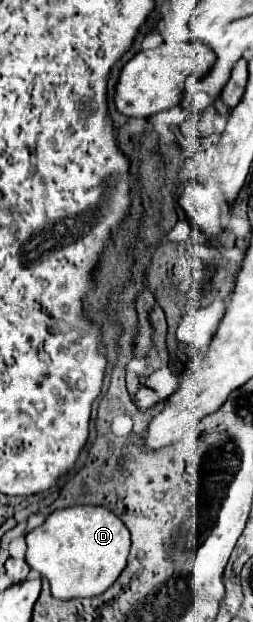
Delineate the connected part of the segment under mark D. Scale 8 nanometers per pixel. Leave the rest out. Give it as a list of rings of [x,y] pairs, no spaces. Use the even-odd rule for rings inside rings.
[[[71,506],[55,510],[27,536],[27,564],[49,580],[57,600],[91,598],[103,594],[123,572],[131,538],[125,524],[103,506]]]

